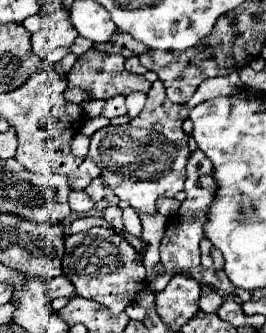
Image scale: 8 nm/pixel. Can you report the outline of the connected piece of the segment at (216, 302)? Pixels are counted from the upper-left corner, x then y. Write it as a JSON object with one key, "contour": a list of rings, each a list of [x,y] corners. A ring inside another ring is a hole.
{"contour":[[[207,291],[207,293],[201,293],[199,307],[201,307],[201,311],[205,311],[205,313],[215,313],[215,311],[221,307],[223,301],[225,301],[225,299],[223,299],[217,291]]]}

